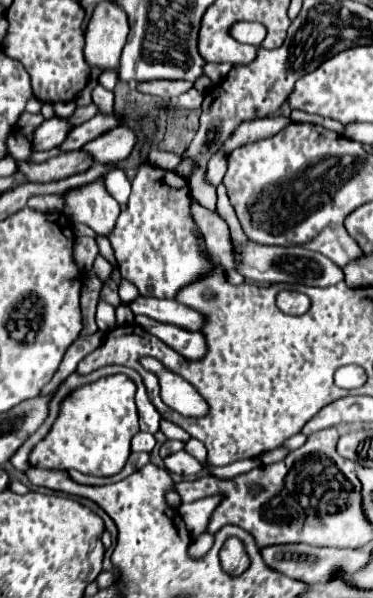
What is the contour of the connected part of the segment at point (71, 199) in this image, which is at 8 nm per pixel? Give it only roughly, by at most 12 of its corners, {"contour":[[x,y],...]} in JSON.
{"contour":[[103,177],[63,191],[63,213],[97,235],[109,235],[119,217]]}

